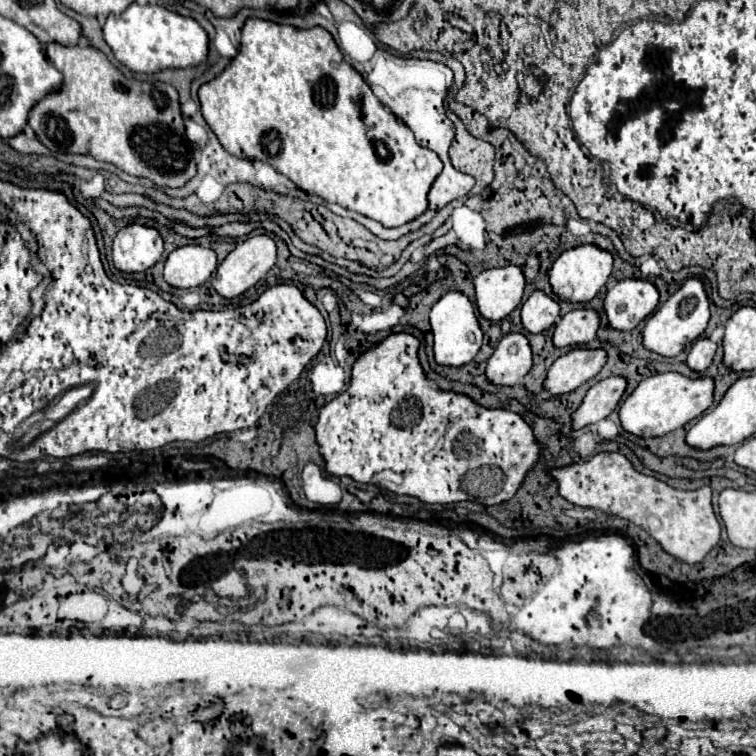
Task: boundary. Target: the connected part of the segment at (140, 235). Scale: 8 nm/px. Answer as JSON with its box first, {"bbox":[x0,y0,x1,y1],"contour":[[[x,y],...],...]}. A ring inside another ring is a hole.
{"bbox":[113,224,163,272],"contour":[[[129,224],[113,240],[113,266],[121,272],[143,272],[163,256],[163,240],[155,228]]]}

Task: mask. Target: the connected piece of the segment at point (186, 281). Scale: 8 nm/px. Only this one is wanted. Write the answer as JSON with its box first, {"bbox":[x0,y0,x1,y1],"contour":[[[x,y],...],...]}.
{"bbox":[165,246,217,288],"contour":[[[181,246],[165,260],[165,282],[173,288],[195,288],[209,280],[217,268],[217,256],[211,248]]]}

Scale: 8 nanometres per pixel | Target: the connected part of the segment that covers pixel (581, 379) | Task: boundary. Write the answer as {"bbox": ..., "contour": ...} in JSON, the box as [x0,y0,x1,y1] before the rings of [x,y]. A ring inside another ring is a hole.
{"bbox":[543,348,607,396],"contour":[[[573,348],[571,352],[559,356],[551,364],[543,388],[545,392],[549,392],[549,396],[561,396],[573,392],[575,388],[597,376],[599,370],[605,366],[605,362],[607,354],[601,348],[599,350]]]}

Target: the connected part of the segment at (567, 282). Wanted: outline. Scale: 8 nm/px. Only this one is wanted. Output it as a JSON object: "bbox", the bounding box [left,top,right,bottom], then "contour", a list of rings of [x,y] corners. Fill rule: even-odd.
{"bbox":[549,244,613,304],"contour":[[[585,244],[585,246],[565,250],[555,260],[549,272],[549,282],[551,282],[553,294],[559,296],[561,300],[573,302],[573,304],[585,304],[585,302],[591,302],[597,296],[597,292],[607,284],[611,268],[613,268],[613,256],[609,252],[597,248],[595,244]]]}

